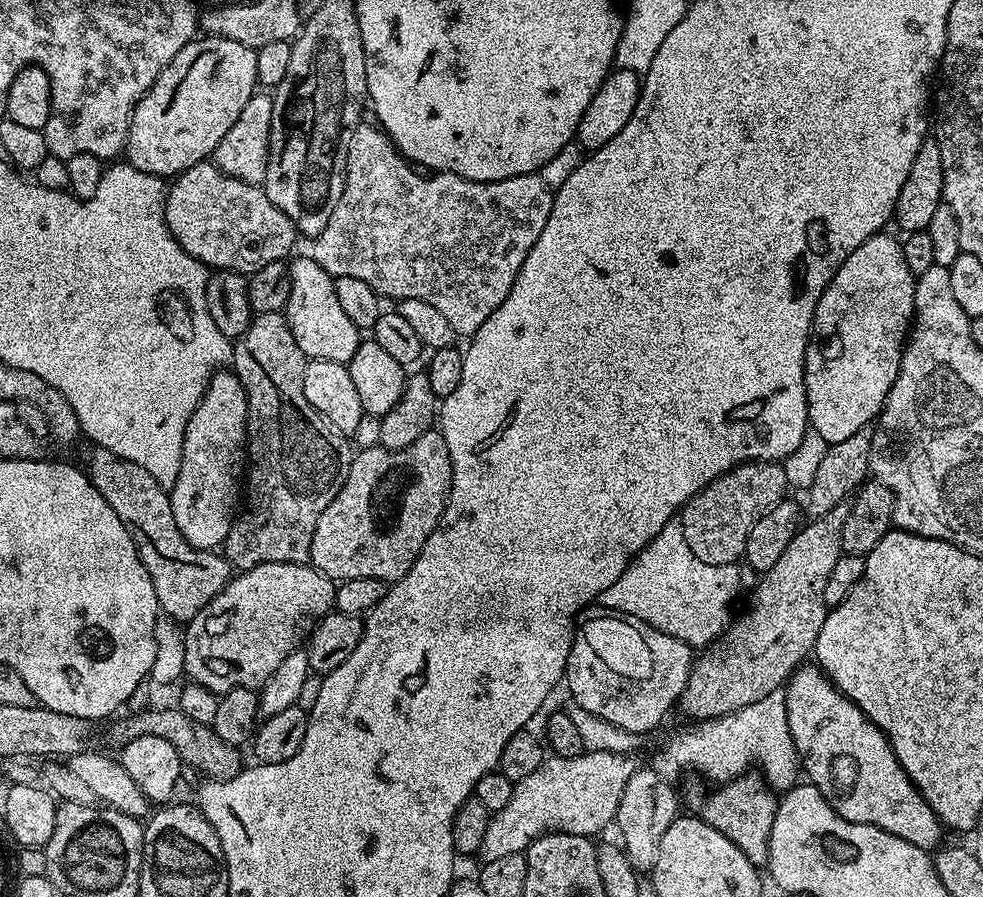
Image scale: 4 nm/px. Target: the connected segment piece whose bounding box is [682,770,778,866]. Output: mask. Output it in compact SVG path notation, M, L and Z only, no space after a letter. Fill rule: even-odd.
M749 770L742 776L728 781L726 784L713 787L713 792L704 793L705 781L700 778L692 778L688 785L682 788L682 800L688 804L693 813L705 820L714 830L726 834L738 850L750 858L750 862L757 866L764 866L768 863L768 851L770 850L770 830L774 830L774 814L778 796L770 787L763 775Z

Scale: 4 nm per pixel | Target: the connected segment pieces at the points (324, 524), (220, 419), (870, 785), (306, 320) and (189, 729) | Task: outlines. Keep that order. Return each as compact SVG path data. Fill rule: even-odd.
M438 430L422 434L422 438L410 442L410 446L406 446L402 450L390 450L379 446L359 449L352 457L350 474L346 474L346 482L342 486L342 490L338 490L334 502L330 502L330 506L326 506L326 510L322 510L322 518L318 518L318 526L314 530L314 538L312 539L312 559L310 561L312 567L322 574L326 574L333 582L349 580L350 578L374 578L385 582L395 582L402 579L414 566L422 546L426 546L426 538L430 538L430 534L438 526L438 522L444 513L444 507L448 504L448 495L451 489L452 463L450 462L450 450L446 450L446 438Z
M217 370L206 386L194 414L184 431L182 458L178 466L178 478L172 484L170 495L174 522L182 538L203 552L211 552L223 545L230 526L236 521L242 504L242 485L246 480L246 441L248 439L248 395L235 371Z
M815 663L801 664L789 676L783 693L786 722L790 722L790 738L794 738L794 746L800 755L803 775L807 783L814 785L824 795L826 802L839 816L850 822L873 824L898 838L906 838L906 842L925 850L935 849L941 843L940 820L934 810L930 810L914 782L910 782L906 770L902 770L884 732L874 726L874 722L870 722L870 718L866 718L866 714L862 714L862 710L858 710L858 706L854 706L850 698L843 696Z
M304 254L296 261L288 264L290 274L290 298L283 313L288 318L290 334L294 334L294 342L302 350L308 360L325 360L348 364L354 358L354 350L358 350L362 339L361 329L350 322L350 317L342 311L338 303L338 294L334 294L334 277L311 255Z
M178 706L172 708L156 708L146 712L135 714L124 714L113 719L112 725L108 728L107 747L112 750L125 748L134 738L142 738L146 734L154 734L154 738L166 738L174 750L178 750L178 758L181 765L193 768L196 772L201 772L201 777L209 780L229 780L240 772L242 761L240 761L241 749L234 744L222 742L218 734L214 734L212 725L194 722L194 718L186 718ZM116 720L116 721L115 721ZM112 747L112 748L111 748Z

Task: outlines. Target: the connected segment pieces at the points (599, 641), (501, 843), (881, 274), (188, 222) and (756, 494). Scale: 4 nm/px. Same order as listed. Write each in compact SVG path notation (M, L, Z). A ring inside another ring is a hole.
M600 614L592 616L577 627L572 637L572 649L568 659L566 685L571 699L582 710L598 714L606 722L618 726L625 734L645 734L652 732L664 720L671 708L677 707L680 695L690 678L694 663L693 649L686 642L670 634L662 634L654 626L642 622L636 616L627 614Z
M585 750L578 758L562 758L549 755L534 770L534 774L515 781L514 794L510 794L510 802L502 806L502 810L491 813L486 826L486 838L482 838L482 846L478 853L481 861L487 862L515 856L528 851L536 839L547 832L565 832L578 834L589 838L595 837L595 832L603 830L607 824L611 825L616 819L616 811L622 802L622 790L626 790L626 782L636 773L637 757L622 752L590 752Z
M877 234L862 242L862 246L858 246L842 266L838 266L814 310L812 335L808 338L808 349L804 355L808 423L811 431L822 434L828 445L845 441L850 434L871 425L884 409L894 378L898 378L904 345L916 311L916 277L910 274L910 266L906 266L901 241L888 235Z
M211 159L190 166L167 185L164 221L168 224L168 232L186 254L198 258L209 269L222 272L251 274L262 270L262 266L270 266L270 262L284 260L298 241L296 227L274 202L270 202L270 198L266 198L261 185L247 184L226 174Z
M752 460L731 468L682 505L678 519L684 527L686 542L690 542L690 550L707 564L737 563L746 550L746 538L750 538L754 522L772 505L785 499L788 491L783 463Z

